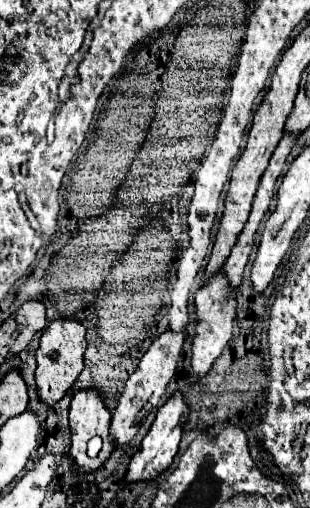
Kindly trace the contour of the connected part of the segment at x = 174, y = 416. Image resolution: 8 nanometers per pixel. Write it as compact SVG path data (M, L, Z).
M179 392L173 398L169 398L165 406L159 408L151 430L147 432L147 436L143 438L141 448L137 450L137 454L133 454L133 458L129 462L127 484L135 484L135 482L141 482L141 480L155 480L163 470L169 468L169 464L173 462L173 456L177 454L177 448L179 448L183 424L187 422L185 412L187 412L187 404L183 402L183 396Z

